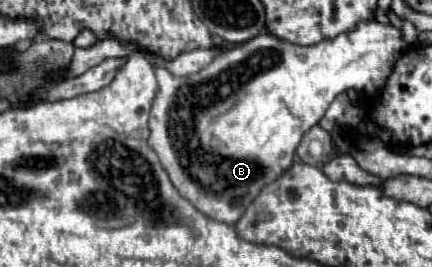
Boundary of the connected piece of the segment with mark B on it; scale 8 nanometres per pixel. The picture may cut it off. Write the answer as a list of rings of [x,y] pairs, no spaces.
[[[373,17],[371,21],[359,21],[357,29],[351,29],[351,33],[341,33],[335,39],[319,41],[319,45],[311,45],[311,47],[291,45],[287,41],[279,41],[275,35],[257,35],[251,41],[245,41],[241,45],[235,45],[233,49],[223,51],[211,65],[207,65],[205,69],[201,69],[199,73],[193,73],[189,77],[173,77],[169,71],[157,69],[155,73],[157,73],[159,91],[155,95],[155,101],[153,101],[153,107],[151,107],[151,113],[149,113],[149,139],[147,139],[147,143],[159,155],[159,161],[161,161],[163,169],[167,171],[171,183],[181,193],[181,197],[189,199],[207,217],[211,217],[215,221],[221,221],[221,223],[227,223],[227,225],[235,225],[239,221],[239,217],[245,213],[247,205],[261,193],[261,189],[265,185],[273,183],[281,173],[285,173],[293,165],[293,155],[295,155],[295,149],[299,147],[303,135],[313,125],[317,125],[321,121],[321,117],[329,109],[331,101],[337,95],[347,93],[349,89],[357,91],[359,95],[363,93],[363,97],[377,95],[377,89],[381,91],[383,85],[387,83],[387,77],[391,75],[391,69],[395,67],[395,61],[403,55],[403,49],[407,49],[407,41],[403,39],[403,31],[395,25],[391,25],[391,23],[379,23]]]

